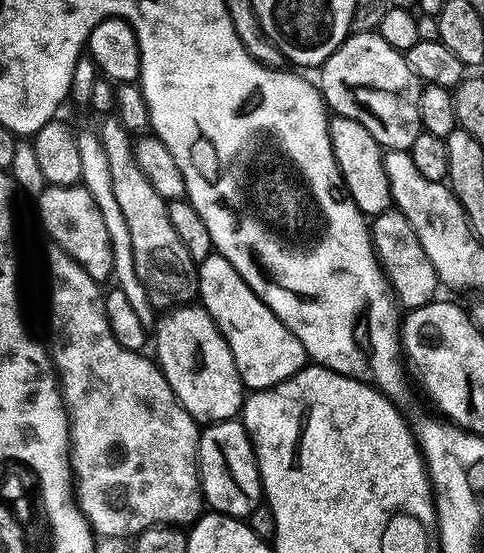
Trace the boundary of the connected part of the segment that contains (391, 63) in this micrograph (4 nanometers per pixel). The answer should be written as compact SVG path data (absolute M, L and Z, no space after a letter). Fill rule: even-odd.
M358 31L349 34L348 38L330 53L330 57L318 68L318 86L328 110L332 115L350 117L358 121L360 125L366 125L370 129L370 135L380 143L380 146L389 151L411 152L414 141L421 133L420 126L420 79L410 69L410 65L404 59L404 52L394 49L376 31Z

